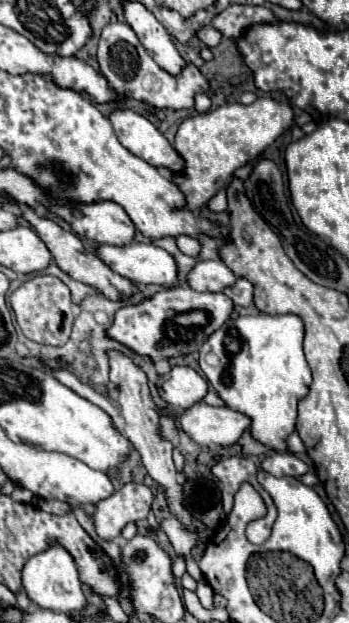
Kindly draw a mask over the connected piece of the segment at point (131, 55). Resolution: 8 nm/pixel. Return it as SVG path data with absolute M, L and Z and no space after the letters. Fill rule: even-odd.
M111 23L103 29L97 49L97 61L103 77L109 81L115 93L133 97L153 109L189 109L195 105L197 93L207 93L211 89L207 77L193 63L187 63L179 75L163 71L127 23Z

